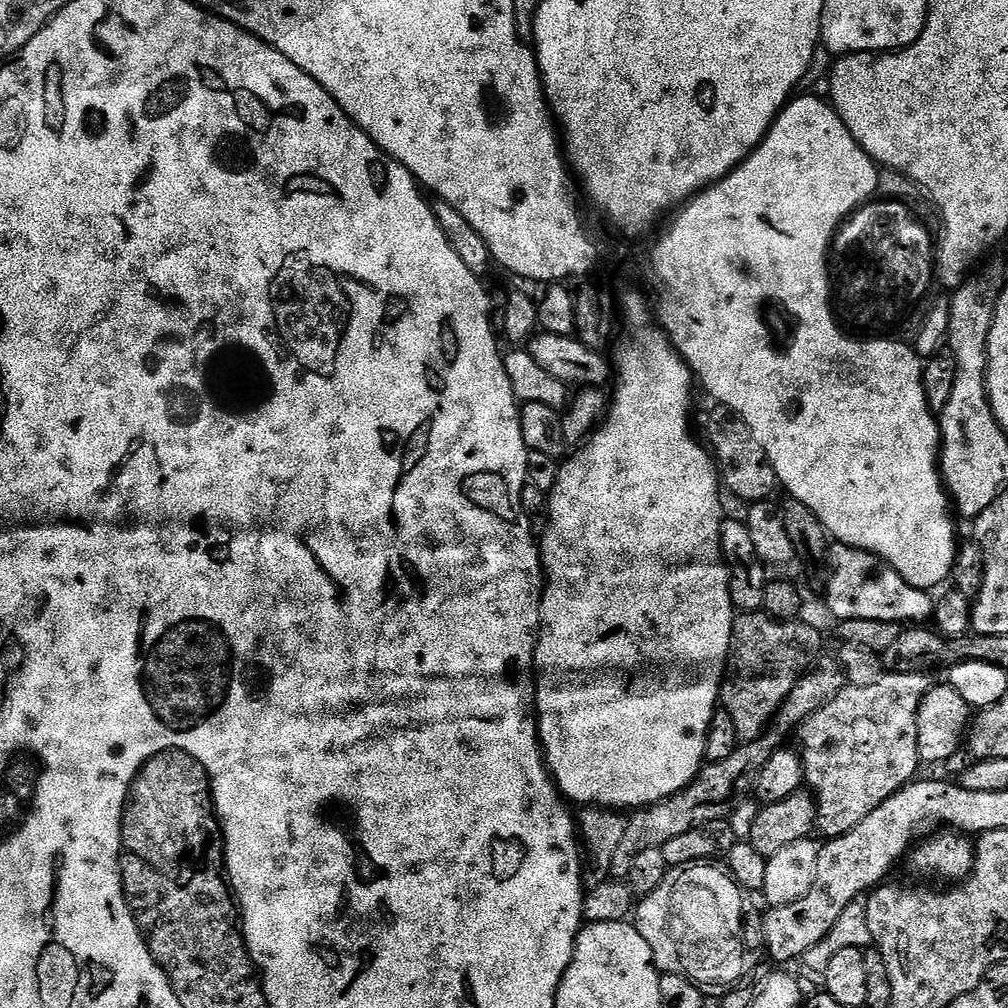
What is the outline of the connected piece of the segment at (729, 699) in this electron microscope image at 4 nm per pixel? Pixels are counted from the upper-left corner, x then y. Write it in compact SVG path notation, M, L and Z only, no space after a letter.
M763 611L742 612L733 619L718 704L730 714L741 742L764 735L790 690L821 651L819 634L810 625L800 623L799 619L774 620Z

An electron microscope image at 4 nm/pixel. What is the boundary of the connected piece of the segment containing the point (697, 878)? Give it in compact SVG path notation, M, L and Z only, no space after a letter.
M701 862L699 864L690 864L686 868L668 870L664 881L652 893L643 897L635 905L634 923L636 929L642 934L642 938L646 938L646 946L650 946L650 954L652 955L652 961L656 963L657 973L678 974L679 976L685 976L687 980L692 980L694 983L703 986L705 989L722 988L721 990L724 990L729 986L739 985L743 981L740 979L744 976L744 899L746 899L746 893L743 888L736 885L735 880L728 875L723 867L715 868L716 866L712 862Z

